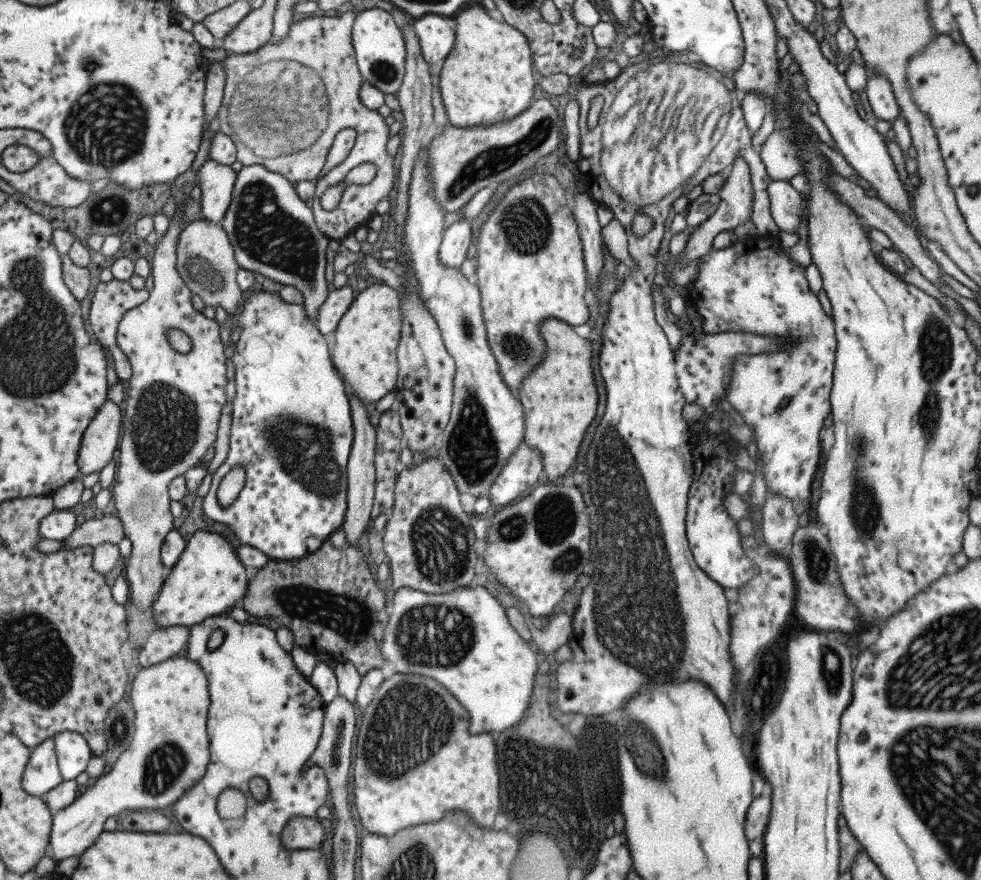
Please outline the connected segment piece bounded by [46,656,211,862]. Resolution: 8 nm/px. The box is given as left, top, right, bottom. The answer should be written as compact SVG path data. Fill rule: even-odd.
M170 657L165 662L143 667L138 672L131 685L130 694L130 701L136 710L136 734L130 742L130 748L118 757L108 774L100 776L96 784L89 787L82 796L76 797L70 806L53 812L50 846L46 855L52 855L55 862L68 857L78 857L98 840L98 836L105 830L103 826L107 818L121 816L135 809L160 809L170 806L184 795L188 788L194 787L204 776L206 766L210 762L210 740L206 734L206 720L211 703L208 684L202 668L187 657Z

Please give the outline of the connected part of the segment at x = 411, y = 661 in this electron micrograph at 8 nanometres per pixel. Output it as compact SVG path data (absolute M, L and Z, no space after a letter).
M402 587L395 592L394 598L392 598L392 613L388 616L388 626L384 632L384 656L390 660L390 665L394 666L396 673L422 674L422 676L430 676L430 678L438 680L440 684L444 684L458 698L458 702L470 712L470 728L472 728L470 732L489 732L496 735L510 726L520 723L525 718L526 710L528 710L532 694L534 694L536 673L539 668L536 651L535 648L532 648L532 643L528 643L518 635L518 631L508 620L504 606L485 587L460 587L450 592L444 592L444 594L428 594Z

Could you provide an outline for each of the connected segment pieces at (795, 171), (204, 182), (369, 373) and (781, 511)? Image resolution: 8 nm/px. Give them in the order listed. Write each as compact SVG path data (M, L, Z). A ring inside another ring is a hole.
M779 130L771 133L759 152L772 181L790 181L792 177L803 174L804 162L798 156L796 136L792 130Z
M208 158L196 174L196 184L202 189L202 213L206 220L220 224L232 203L237 173L231 166Z
M379 281L359 293L338 322L332 364L347 389L360 397L364 404L378 402L397 386L397 348L402 334L402 321L398 291Z
M770 489L766 491L759 539L768 545L769 552L780 553L792 543L792 536L800 526L798 516L794 504L788 497L774 493Z

